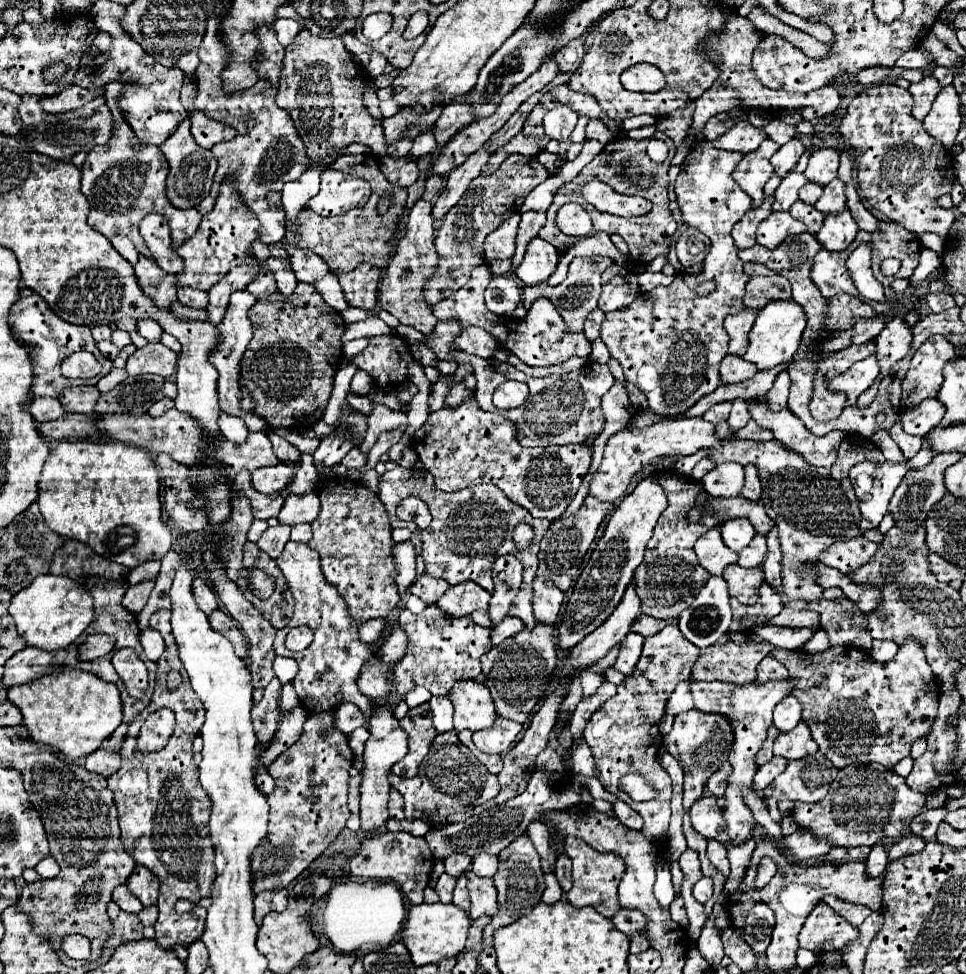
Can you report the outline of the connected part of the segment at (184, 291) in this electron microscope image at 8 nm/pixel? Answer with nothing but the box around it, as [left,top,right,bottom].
[178,287,208,309]

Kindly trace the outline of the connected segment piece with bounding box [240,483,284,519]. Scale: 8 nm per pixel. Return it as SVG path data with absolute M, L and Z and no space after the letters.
M242 483L242 489L240 489L252 503L252 513L256 519L270 519L270 517L278 517L280 509L282 509L282 503L284 503L284 497L280 493L272 493L272 495L264 495L264 493L258 493L256 489L252 489L250 483Z

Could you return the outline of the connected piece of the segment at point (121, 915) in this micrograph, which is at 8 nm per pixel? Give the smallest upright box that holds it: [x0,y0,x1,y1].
[104,901,144,949]

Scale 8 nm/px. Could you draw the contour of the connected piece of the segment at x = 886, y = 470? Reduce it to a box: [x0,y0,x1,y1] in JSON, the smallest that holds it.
[850,441,934,531]

